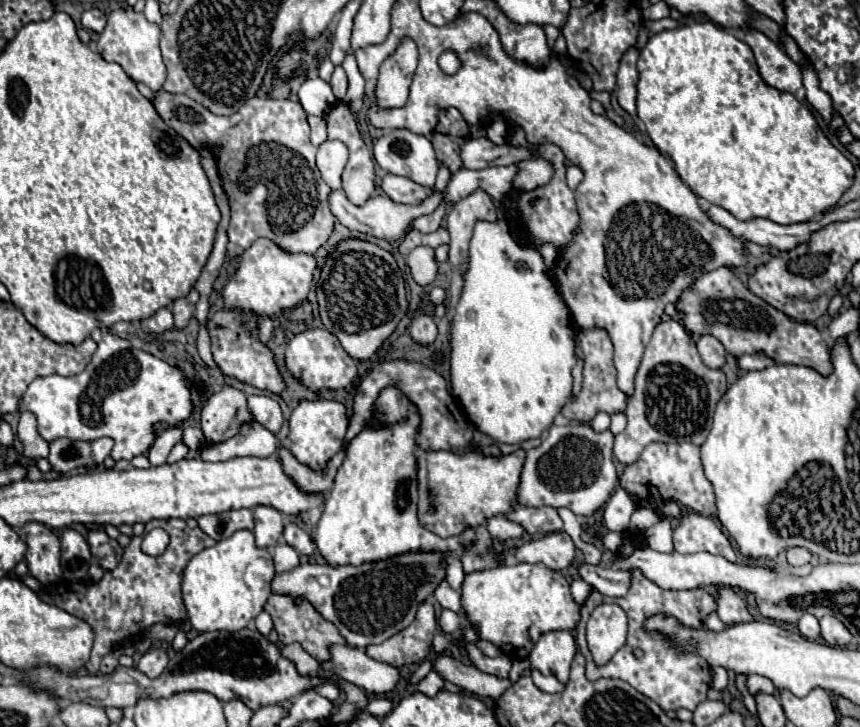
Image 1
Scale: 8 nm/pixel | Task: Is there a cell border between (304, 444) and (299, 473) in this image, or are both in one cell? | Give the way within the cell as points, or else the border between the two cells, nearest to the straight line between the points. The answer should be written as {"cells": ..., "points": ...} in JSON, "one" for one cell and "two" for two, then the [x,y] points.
{"cells":"two","points":[[285,447],[301,464],[305,464],[305,466],[308,466],[315,472],[324,470],[337,452],[344,451]]}

